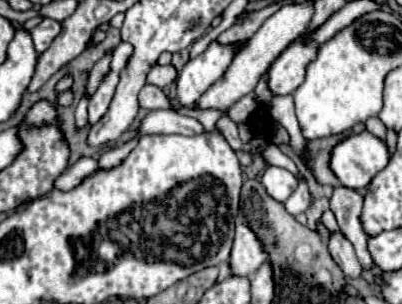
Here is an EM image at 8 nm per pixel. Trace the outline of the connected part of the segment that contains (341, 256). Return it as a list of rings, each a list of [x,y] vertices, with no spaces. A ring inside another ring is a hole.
[[[326,211],[324,217],[322,217],[322,223],[324,223],[324,227],[330,233],[326,245],[328,245],[328,251],[330,251],[332,259],[340,265],[340,269],[342,269],[342,273],[346,277],[358,277],[360,271],[362,271],[360,261],[356,259],[356,253],[354,253],[352,243],[344,237],[344,233],[338,227],[338,223],[334,221],[334,213],[332,211]]]

